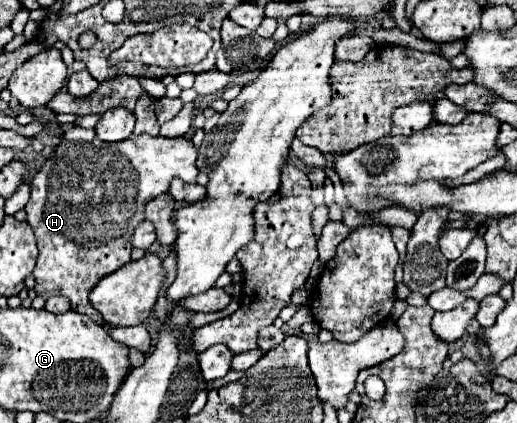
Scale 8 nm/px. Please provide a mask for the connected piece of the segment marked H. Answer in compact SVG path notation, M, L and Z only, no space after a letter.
M140 134L140 136L130 136L122 142L114 142L114 144L108 144L108 142L102 142L102 144L94 144L94 142L68 142L68 140L62 140L58 144L58 148L54 150L54 154L44 162L44 166L36 172L36 176L32 178L32 192L30 192L30 200L26 204L26 222L32 226L36 238L38 238L38 248L40 248L40 256L38 256L38 262L36 262L36 268L34 268L34 278L36 278L36 294L40 294L42 298L50 298L52 294L60 294L60 296L66 296L72 304L72 310L76 312L82 312L86 316L90 316L94 322L98 324L104 324L102 320L102 314L90 306L90 300L88 300L88 294L90 290L110 272L122 268L124 264L130 262L130 238L132 238L132 232L134 228L144 220L144 206L148 200L156 198L160 194L158 186L166 186L166 192L168 192L168 186L170 186L170 180L176 176L176 178L182 178L184 182L196 182L196 176L198 176L198 168L196 168L196 148L194 144L188 140L188 138L162 138L162 136L150 136L150 134Z

